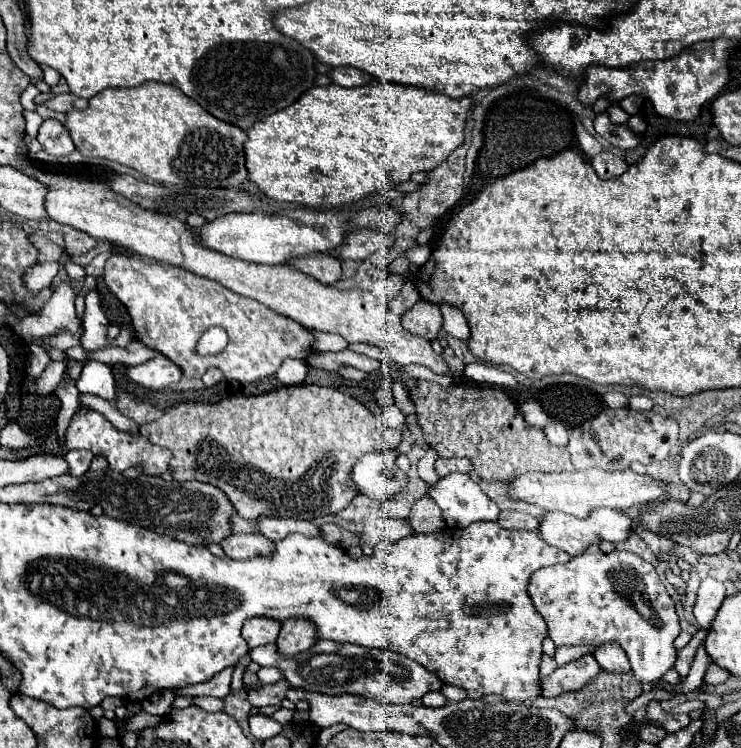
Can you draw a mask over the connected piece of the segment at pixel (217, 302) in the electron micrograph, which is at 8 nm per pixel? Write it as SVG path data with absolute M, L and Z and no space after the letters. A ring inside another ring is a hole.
M113 254L105 264L105 284L125 304L137 340L167 356L187 378L201 378L209 368L217 366L227 380L255 382L273 376L285 358L297 358L305 366L311 366L309 356L315 352L313 334L305 326L289 318L279 318L267 306L239 298L239 294L217 282L199 278L183 268ZM211 326L225 328L229 342L215 356L199 356L197 342Z

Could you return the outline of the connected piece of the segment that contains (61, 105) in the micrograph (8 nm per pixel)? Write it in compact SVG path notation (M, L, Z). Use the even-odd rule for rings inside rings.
M57 94L51 100L47 100L43 106L47 106L49 110L55 112L69 112L69 110L85 110L87 108L87 100L75 96L75 94Z

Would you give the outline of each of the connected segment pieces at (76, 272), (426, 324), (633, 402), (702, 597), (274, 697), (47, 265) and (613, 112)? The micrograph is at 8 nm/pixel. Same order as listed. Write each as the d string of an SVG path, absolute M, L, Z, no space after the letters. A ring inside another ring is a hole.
M67 258L67 260L63 262L63 266L65 266L65 270L67 270L67 274L69 274L69 278L71 278L73 282L85 276L85 268L79 266L79 264L75 264L71 258Z
M419 300L411 310L403 314L403 328L411 330L413 334L419 334L427 340L435 340L437 332L441 330L443 318L439 312L439 304Z
M631 396L631 398L629 398L629 406L631 406L633 410L645 412L645 410L651 410L651 408L653 408L653 402L651 402L651 398L647 398L647 396Z
M705 578L699 586L697 602L693 608L695 620L701 628L711 626L711 622L713 622L713 618L721 606L721 600L725 600L725 588L721 586L721 582L717 582L713 578Z
M277 682L277 684L267 684L267 686L253 688L253 690L249 690L249 702L255 708L271 706L271 704L281 704L283 690L287 690L287 682Z
M37 262L29 266L23 274L23 284L31 294L39 294L43 288L49 288L53 278L59 272L59 262Z
M611 104L607 108L607 114L609 114L609 118L611 118L613 124L627 124L627 120L629 120L629 114L619 104Z

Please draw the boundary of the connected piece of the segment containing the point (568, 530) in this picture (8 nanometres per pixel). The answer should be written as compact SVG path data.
M603 508L603 510L595 510L595 514L591 514L585 520L579 520L575 516L563 514L563 512L547 512L545 518L541 520L541 528L539 528L539 536L549 542L551 546L557 546L561 550L565 550L569 556L579 556L583 554L591 544L599 544L603 540L609 540L613 544L623 542L629 538L633 520L619 512L619 510L611 510L611 508Z

